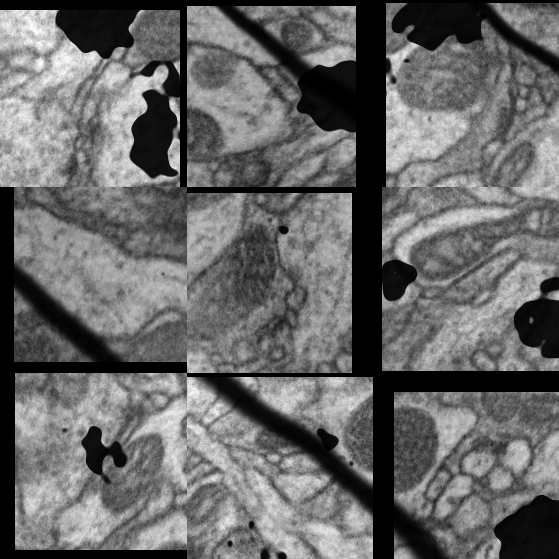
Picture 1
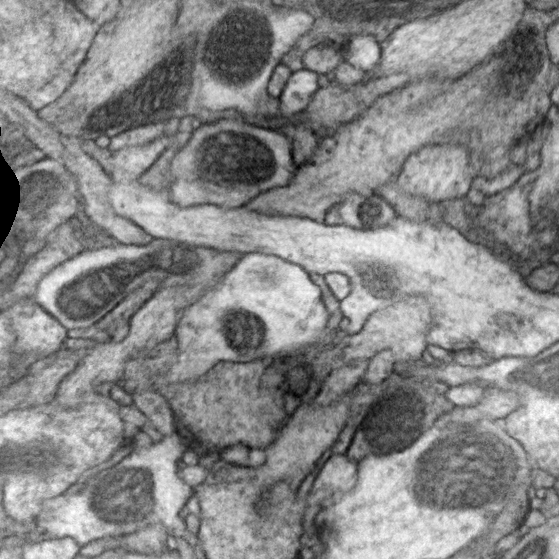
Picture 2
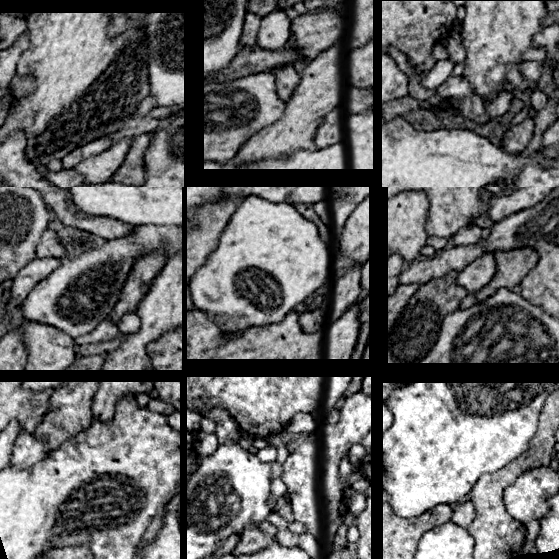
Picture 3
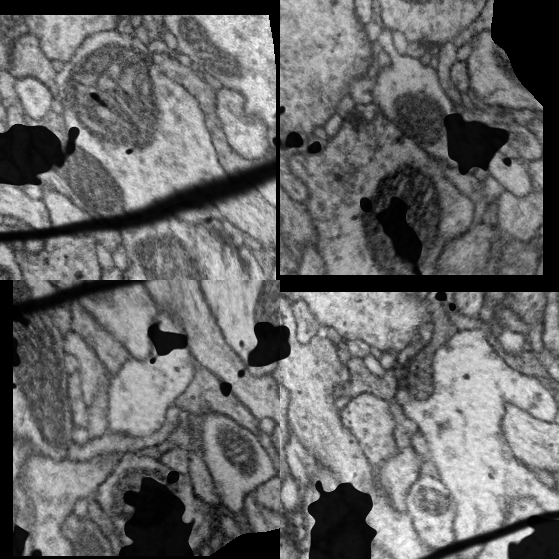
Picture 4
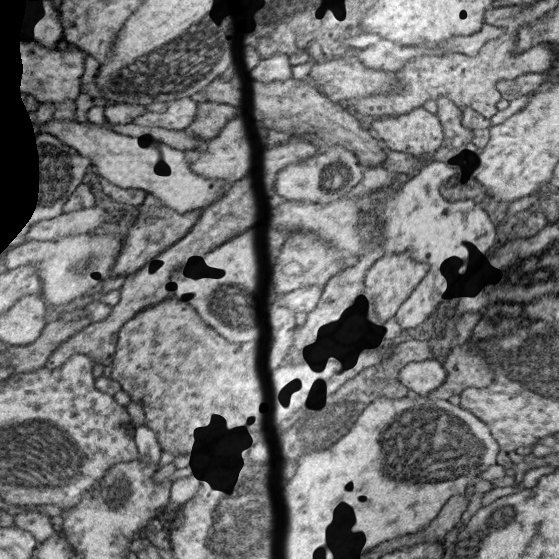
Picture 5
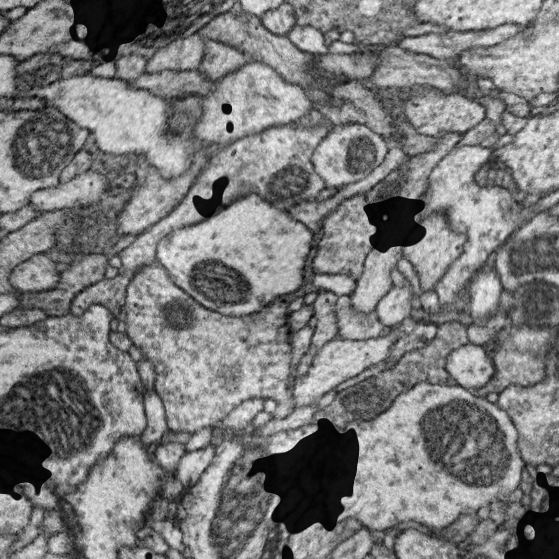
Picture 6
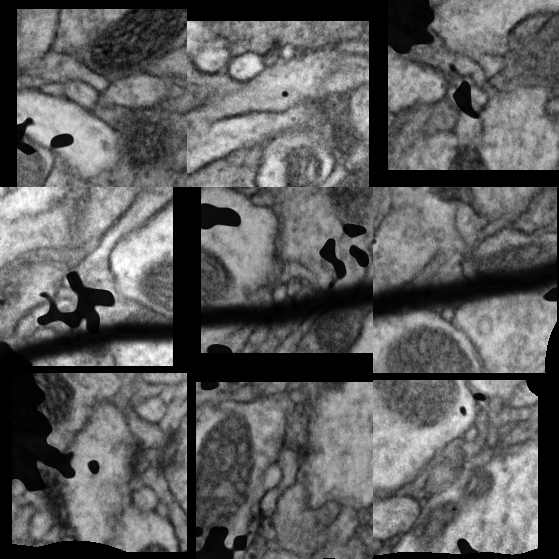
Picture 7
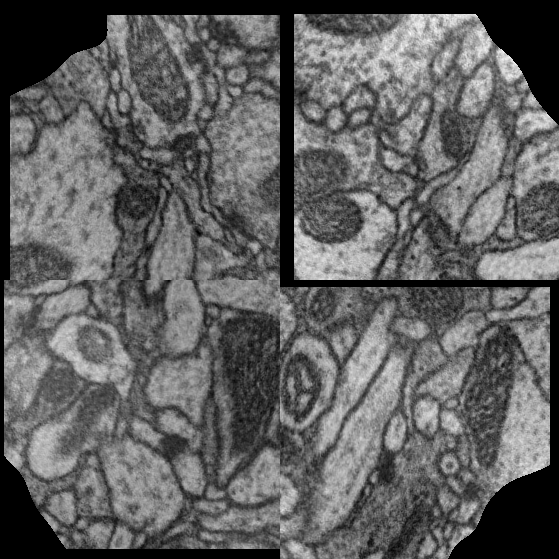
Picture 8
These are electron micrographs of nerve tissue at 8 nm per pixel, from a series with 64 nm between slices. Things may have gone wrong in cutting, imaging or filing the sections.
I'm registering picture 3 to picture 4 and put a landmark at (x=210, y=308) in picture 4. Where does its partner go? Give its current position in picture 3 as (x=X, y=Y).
(x=229, y=217)

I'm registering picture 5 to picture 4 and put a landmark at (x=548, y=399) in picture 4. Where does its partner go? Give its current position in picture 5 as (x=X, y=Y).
(x=412, y=324)

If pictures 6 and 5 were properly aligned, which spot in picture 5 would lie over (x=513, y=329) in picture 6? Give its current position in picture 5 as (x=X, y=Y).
(x=470, y=343)

